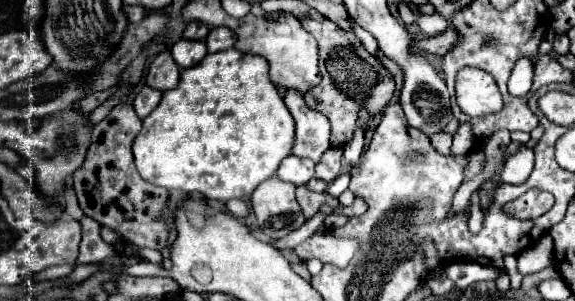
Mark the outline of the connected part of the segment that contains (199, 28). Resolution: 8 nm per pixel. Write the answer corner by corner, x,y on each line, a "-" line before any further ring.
191,22
185,32
183,32
183,38
185,40
205,40
207,38
207,32
209,32
209,26
203,24
203,22

